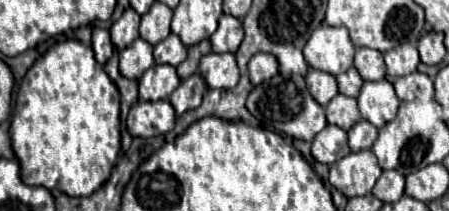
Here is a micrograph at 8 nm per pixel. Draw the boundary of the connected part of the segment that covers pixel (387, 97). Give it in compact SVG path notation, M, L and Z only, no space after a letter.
M385 78L377 82L365 82L357 102L361 116L375 124L377 128L387 124L387 120L393 120L399 108L399 98L393 90L393 84L387 82Z

